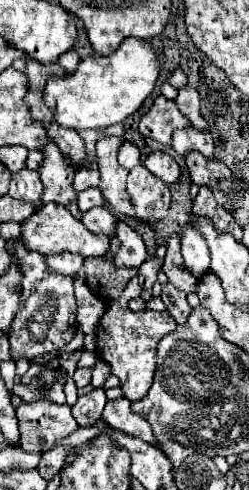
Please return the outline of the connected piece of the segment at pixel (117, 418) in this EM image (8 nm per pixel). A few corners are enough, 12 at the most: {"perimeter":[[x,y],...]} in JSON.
{"perimeter":[[126,397],[108,401],[102,419],[152,445],[148,421],[130,409]]}

